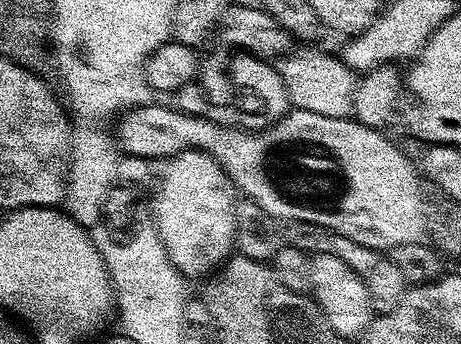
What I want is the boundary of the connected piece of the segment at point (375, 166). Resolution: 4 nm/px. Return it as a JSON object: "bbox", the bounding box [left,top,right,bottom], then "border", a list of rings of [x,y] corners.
{"bbox":[115,103,426,250],"border":[[[157,103],[131,108],[116,121],[115,139],[124,155],[141,156],[144,160],[158,162],[190,150],[205,152],[215,158],[218,166],[229,175],[232,187],[244,199],[257,203],[277,222],[285,219],[318,224],[321,228],[330,228],[330,233],[346,236],[374,250],[426,243],[418,169],[387,137],[380,136],[382,133],[378,129],[368,128],[354,118],[324,117],[305,109],[286,112],[284,118],[275,121],[270,128],[224,128],[212,118],[189,116],[175,111],[168,103]]]}

